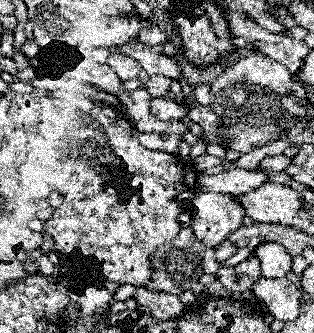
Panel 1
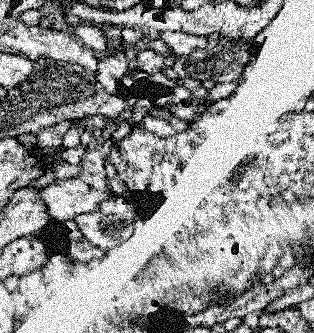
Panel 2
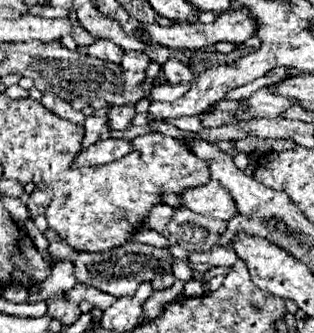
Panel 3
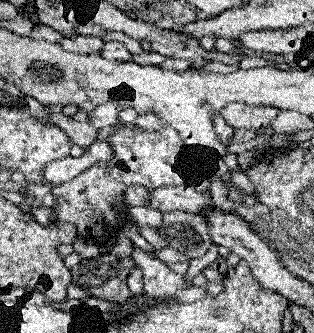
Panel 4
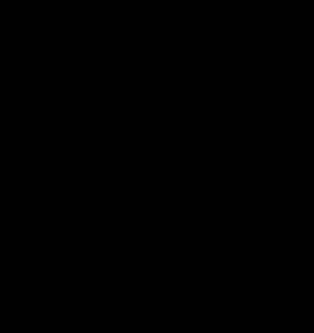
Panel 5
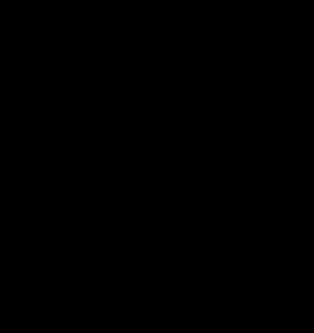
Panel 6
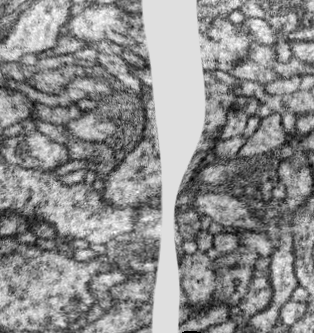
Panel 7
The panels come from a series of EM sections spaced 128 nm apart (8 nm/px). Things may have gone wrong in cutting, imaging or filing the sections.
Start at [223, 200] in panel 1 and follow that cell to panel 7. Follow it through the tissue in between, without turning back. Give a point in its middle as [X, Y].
[145, 251]

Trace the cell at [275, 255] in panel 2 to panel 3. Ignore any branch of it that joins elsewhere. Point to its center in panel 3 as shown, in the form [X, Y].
[121, 272]

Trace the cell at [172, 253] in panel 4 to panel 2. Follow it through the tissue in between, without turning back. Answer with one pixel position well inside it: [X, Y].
[82, 250]

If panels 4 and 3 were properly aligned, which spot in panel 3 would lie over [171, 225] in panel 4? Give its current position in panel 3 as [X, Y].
[173, 225]

